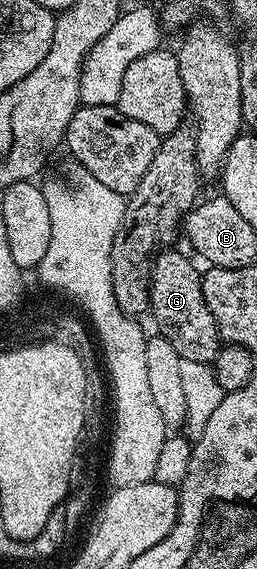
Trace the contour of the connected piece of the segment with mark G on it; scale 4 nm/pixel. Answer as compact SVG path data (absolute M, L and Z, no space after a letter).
M168 248L155 255L151 264L151 286L149 314L155 317L159 325L158 333L177 348L177 352L185 360L197 360L208 364L215 361L221 345L219 329L213 320L213 312L209 312L209 304L205 304L203 295L203 280L200 267L195 267L183 254L178 254L178 249Z

